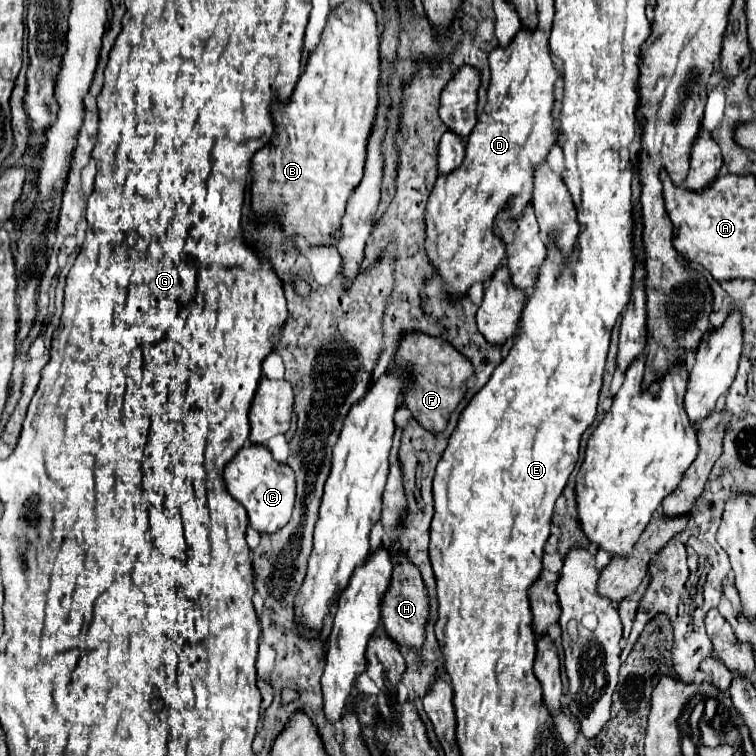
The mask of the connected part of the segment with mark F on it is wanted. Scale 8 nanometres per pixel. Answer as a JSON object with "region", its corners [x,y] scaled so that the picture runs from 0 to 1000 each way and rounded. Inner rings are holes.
{"region":[[[541,440],[530,451],[520,478],[544,483],[544,491],[549,496],[546,512],[536,517],[536,538],[565,570],[583,573],[594,560],[594,549],[602,544],[618,517],[618,501],[628,493],[623,478],[612,467],[607,467],[594,451],[562,440]]]}

